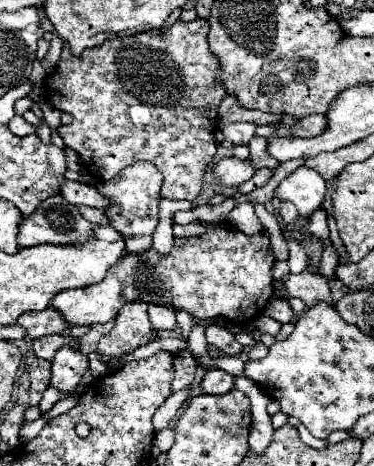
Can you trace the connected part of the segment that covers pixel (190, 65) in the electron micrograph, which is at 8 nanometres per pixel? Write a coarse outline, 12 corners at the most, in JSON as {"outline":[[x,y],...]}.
{"outline":[[209,23],[61,59],[45,98],[91,177],[193,201],[225,89]]}

